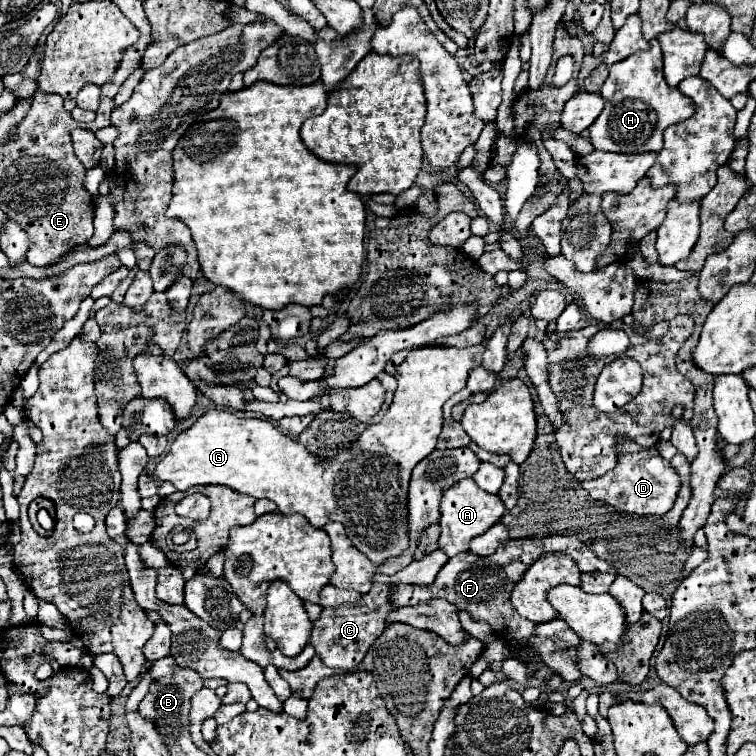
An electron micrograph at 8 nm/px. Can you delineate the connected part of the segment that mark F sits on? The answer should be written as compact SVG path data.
M550 535L550 537L542 537L542 539L510 539L502 547L498 547L498 551L492 557L472 557L472 553L468 553L468 551L458 553L440 569L440 573L432 585L392 585L390 603L394 607L406 607L406 605L418 605L418 603L430 601L430 599L446 599L452 605L456 605L458 609L468 611L472 615L472 619L488 623L494 629L494 633L498 635L498 639L504 641L506 645L520 647L520 649L532 653L534 661L528 663L528 671L530 671L530 675L534 675L534 671L538 669L538 663L542 661L540 655L532 647L528 647L528 641L534 639L536 625L532 621L522 619L516 613L516 609L510 603L510 591L516 585L516 581L520 581L522 575L528 571L528 567L540 555L550 553L550 551L560 551L560 553L570 555L582 573L614 571L614 575L616 575L616 569L612 565L598 559L588 549L588 545L580 543L574 535Z

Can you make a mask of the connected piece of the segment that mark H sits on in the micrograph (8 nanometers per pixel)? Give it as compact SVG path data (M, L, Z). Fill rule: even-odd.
M656 39L650 49L636 53L622 61L624 77L608 77L602 89L606 109L590 125L590 143L598 151L612 153L658 153L662 149L662 133L666 127L676 125L694 115L696 105L676 87L668 87L662 73L662 49Z

